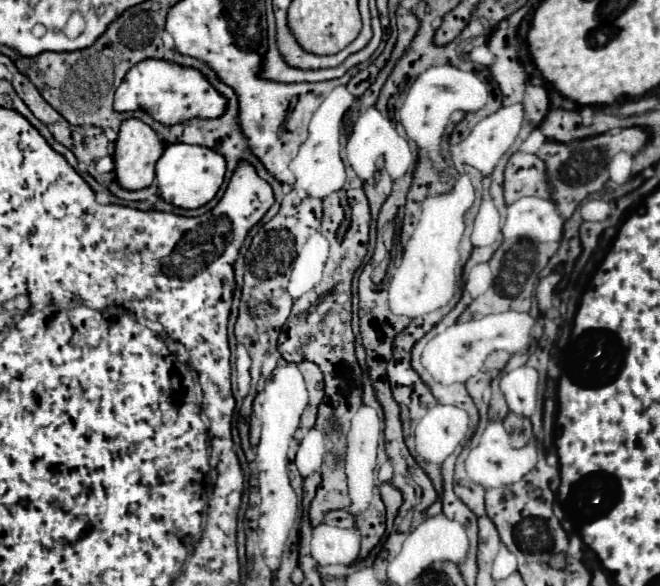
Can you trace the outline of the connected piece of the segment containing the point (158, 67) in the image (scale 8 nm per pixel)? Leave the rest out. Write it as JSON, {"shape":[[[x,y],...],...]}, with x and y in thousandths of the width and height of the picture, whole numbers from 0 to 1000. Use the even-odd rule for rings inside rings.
{"shape":[[[218,101],[206,108],[191,125],[191,131],[185,135],[182,148],[173,159],[176,189],[218,186],[248,213],[264,213],[291,200],[324,203],[339,193],[339,183],[342,183],[342,169],[333,159],[327,159],[297,118],[270,114],[264,108],[239,104],[239,101]]]}

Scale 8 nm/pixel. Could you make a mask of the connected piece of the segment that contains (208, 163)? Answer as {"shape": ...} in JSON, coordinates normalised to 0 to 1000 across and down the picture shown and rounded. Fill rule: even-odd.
{"shape":[[[252,247],[245,268],[236,278],[236,316],[248,343],[276,353],[276,357],[300,357],[321,343],[333,326],[342,299],[342,275],[324,254],[306,247]]]}

